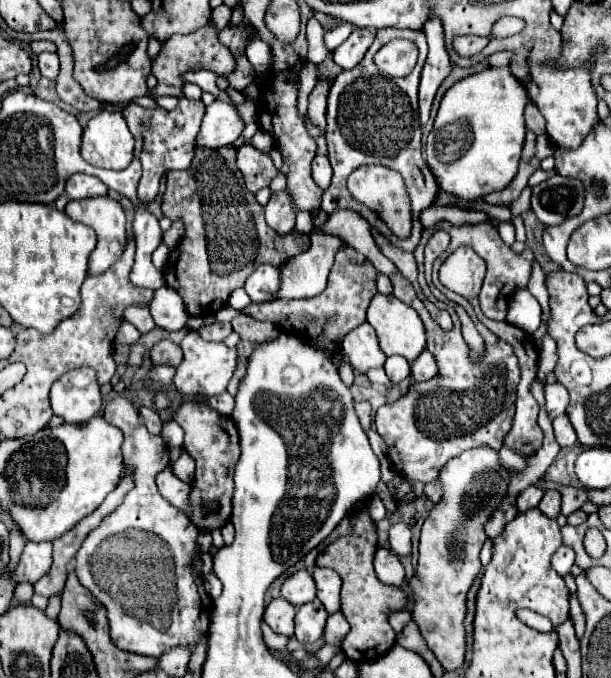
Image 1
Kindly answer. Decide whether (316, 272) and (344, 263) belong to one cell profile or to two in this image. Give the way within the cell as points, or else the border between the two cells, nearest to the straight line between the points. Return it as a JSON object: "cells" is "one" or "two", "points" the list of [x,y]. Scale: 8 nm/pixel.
{"cells":"two","points":[[274,299],[294,301],[314,298],[321,294],[327,287],[328,275],[331,271],[332,263],[334,263],[336,251],[344,245]]}

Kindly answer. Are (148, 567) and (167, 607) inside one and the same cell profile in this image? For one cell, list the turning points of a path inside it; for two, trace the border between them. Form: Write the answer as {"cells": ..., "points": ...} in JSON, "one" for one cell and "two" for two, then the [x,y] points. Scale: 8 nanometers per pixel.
{"cells":"one","points":[[146,592]]}

